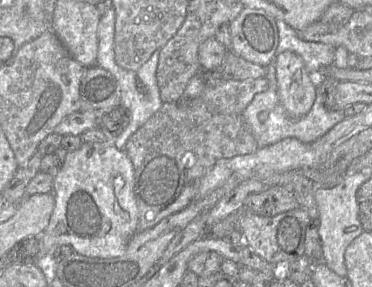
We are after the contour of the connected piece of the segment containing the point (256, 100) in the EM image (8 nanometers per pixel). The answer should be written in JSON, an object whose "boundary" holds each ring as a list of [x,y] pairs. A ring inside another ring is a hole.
{"boundary":[[[273,63],[267,66],[267,73],[265,77],[269,82],[268,89],[265,92],[256,94],[242,113],[243,119],[256,139],[259,148],[263,148],[265,146],[259,144],[258,138],[254,132],[254,130],[256,130],[256,117],[258,117],[259,114],[259,119],[265,122],[270,116],[269,113],[279,103],[276,68]]]}

